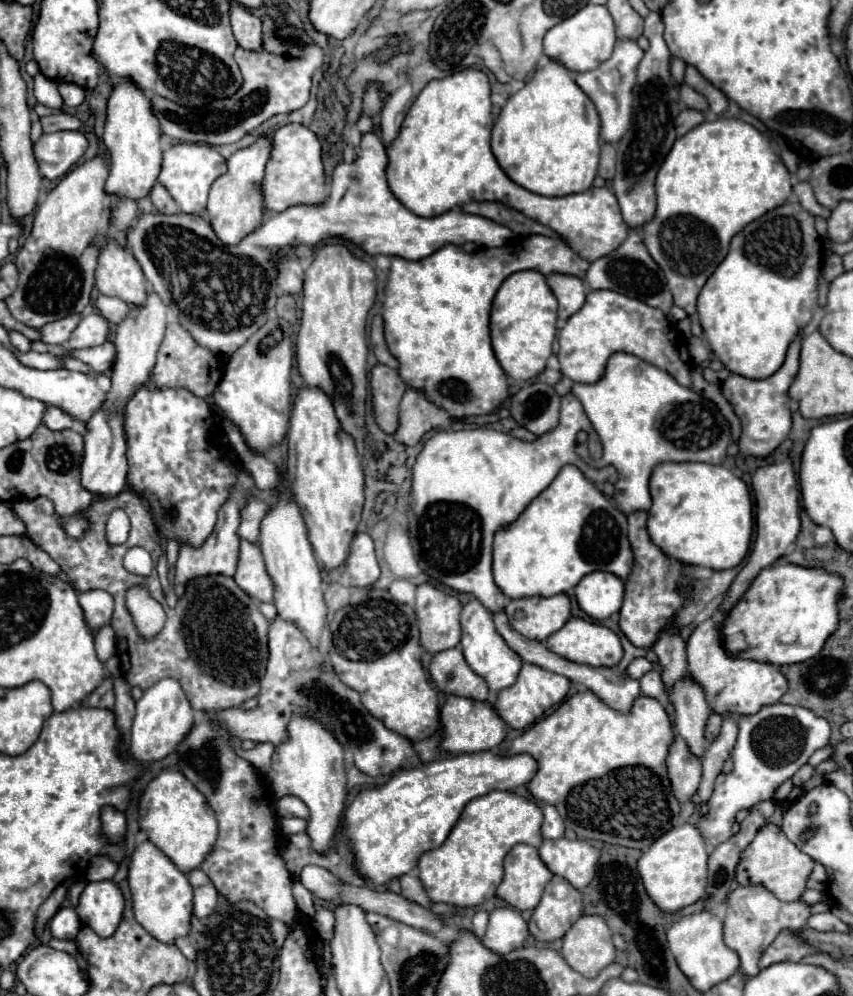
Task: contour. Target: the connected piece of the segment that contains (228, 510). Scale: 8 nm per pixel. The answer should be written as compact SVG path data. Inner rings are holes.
M231 488L231 498L221 506L219 510L219 520L215 524L215 530L207 542L195 550L191 546L181 546L179 550L179 560L175 564L175 594L181 598L185 594L185 588L195 580L195 578L205 578L205 576L233 576L235 574L235 558L239 558L239 510L245 506L245 494L237 488Z

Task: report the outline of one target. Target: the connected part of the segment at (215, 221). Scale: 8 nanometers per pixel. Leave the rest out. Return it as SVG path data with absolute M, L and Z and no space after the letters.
M263 136L259 138L253 146L237 150L229 160L227 160L227 172L219 176L211 190L209 190L209 200L207 200L207 222L211 224L215 236L225 244L225 246L237 246L245 236L249 236L263 220L263 198L259 184L263 180L265 164L271 154L271 138Z

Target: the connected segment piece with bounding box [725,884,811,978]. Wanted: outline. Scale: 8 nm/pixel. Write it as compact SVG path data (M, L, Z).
M761 884L755 886L737 886L727 896L727 914L725 914L725 944L731 946L741 958L741 972L749 978L759 974L759 958L767 950L767 946L775 940L779 930L791 928L801 930L811 916L811 904L797 900L797 902L783 902L775 898L767 888Z

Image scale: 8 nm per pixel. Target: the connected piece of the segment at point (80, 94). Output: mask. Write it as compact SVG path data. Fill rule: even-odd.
M69 82L59 84L59 94L63 96L63 102L65 102L67 108L79 106L85 98L85 90L81 86L75 86L75 84L69 84Z

